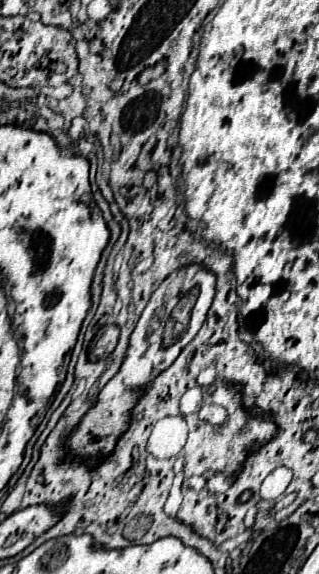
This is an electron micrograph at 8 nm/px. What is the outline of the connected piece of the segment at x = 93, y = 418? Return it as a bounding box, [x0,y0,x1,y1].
[67,264,215,460]

